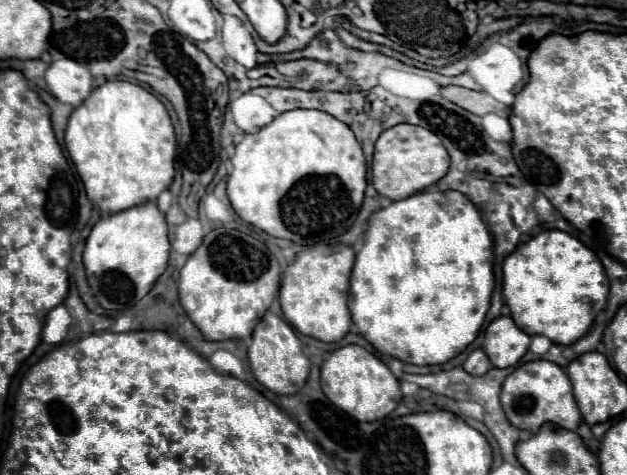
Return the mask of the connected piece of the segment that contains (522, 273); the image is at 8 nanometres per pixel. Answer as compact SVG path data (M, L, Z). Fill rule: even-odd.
M559 229L541 231L529 241L519 243L503 263L503 277L503 297L517 327L529 335L545 335L553 343L561 345L573 345L589 331L595 315L605 307L609 295L609 279L597 255L589 251L577 237L571 237L569 233Z

